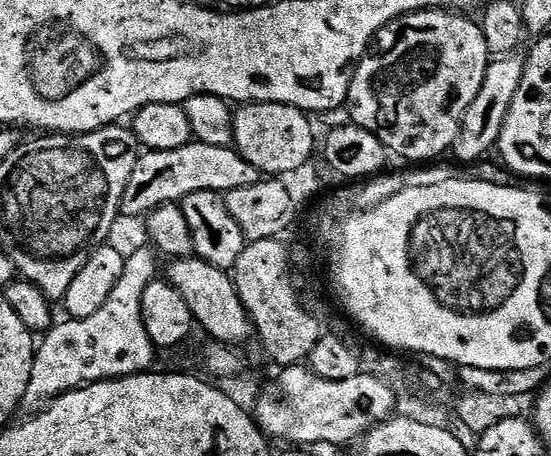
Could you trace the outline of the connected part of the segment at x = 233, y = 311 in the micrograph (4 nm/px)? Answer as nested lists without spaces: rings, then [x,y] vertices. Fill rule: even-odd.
[[[197,255],[171,260],[169,265],[170,284],[176,287],[176,291],[180,291],[180,295],[184,295],[184,303],[188,303],[195,322],[210,339],[227,347],[238,347],[241,341],[252,337],[250,315],[238,298],[234,278],[227,270],[212,267],[212,263],[200,260]]]

